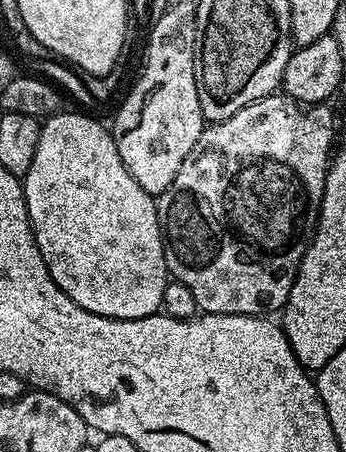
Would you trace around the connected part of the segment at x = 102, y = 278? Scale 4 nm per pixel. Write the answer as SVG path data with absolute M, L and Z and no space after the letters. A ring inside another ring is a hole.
M63 113L51 114L41 122L39 144L35 144L35 160L31 160L31 168L23 176L29 225L33 228L33 239L47 264L51 280L55 280L57 287L63 292L67 292L67 296L71 296L71 300L75 300L75 304L79 304L79 308L87 308L87 312L95 312L99 316L118 318L119 320L135 320L156 314L161 310L163 288L167 288L171 279L163 256L163 240L161 239L154 195L148 194L143 188L139 188L139 184L135 184L135 176L131 176L131 172L127 172L127 168L119 156L119 148L113 139L113 131L106 123L104 126L103 123L96 122L89 114Z

